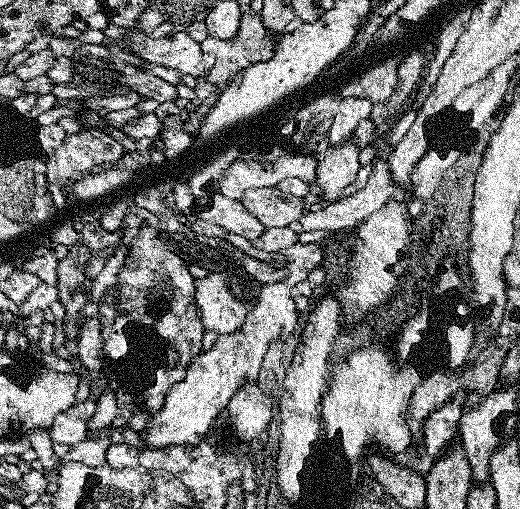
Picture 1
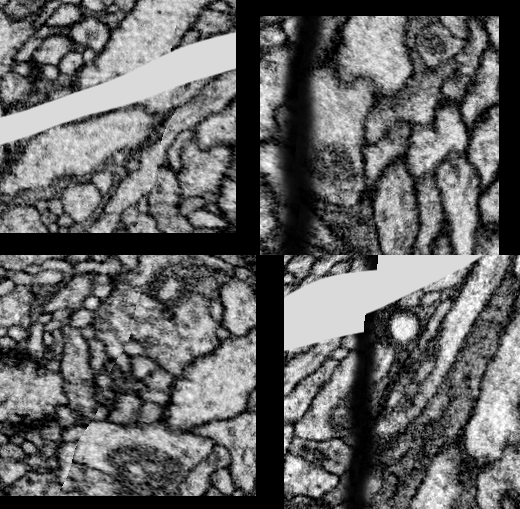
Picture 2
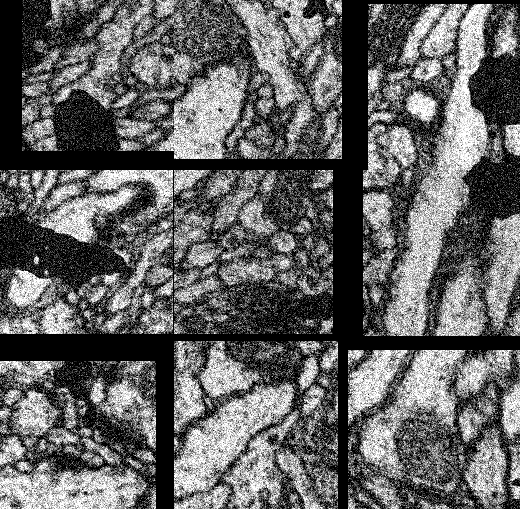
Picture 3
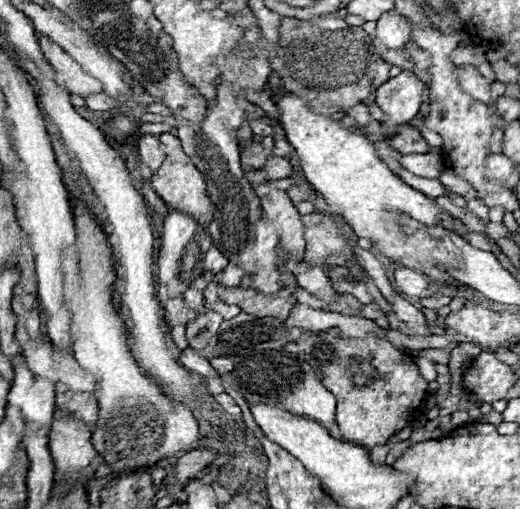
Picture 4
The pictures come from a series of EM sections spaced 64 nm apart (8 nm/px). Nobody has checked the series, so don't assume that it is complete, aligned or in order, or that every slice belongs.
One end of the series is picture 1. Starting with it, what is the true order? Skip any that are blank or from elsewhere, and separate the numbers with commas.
1, 2, 3, 4

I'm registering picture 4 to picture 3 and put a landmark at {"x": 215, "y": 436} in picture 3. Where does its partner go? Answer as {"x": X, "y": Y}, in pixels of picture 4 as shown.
{"x": 334, "y": 459}

